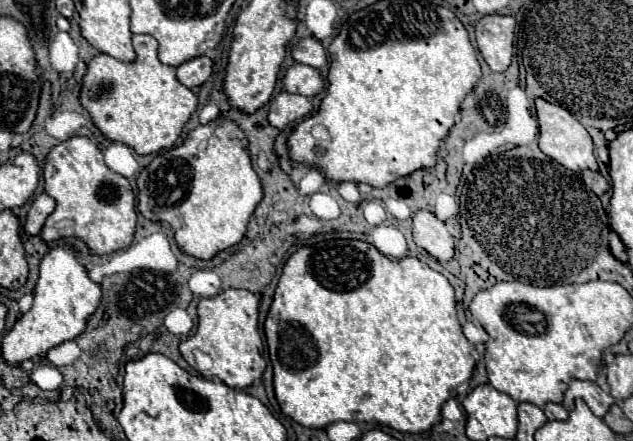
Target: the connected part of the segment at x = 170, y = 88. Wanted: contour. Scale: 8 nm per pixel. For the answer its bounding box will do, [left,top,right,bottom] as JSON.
[81,34,199,154]

